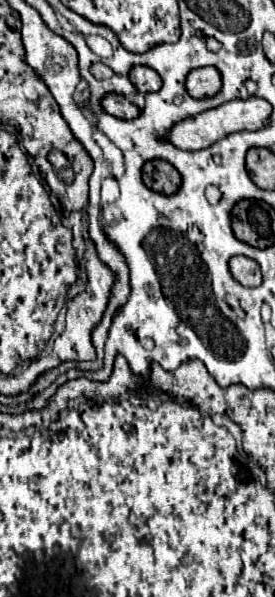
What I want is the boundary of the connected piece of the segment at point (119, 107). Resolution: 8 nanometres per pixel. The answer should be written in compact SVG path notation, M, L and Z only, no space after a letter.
M107 94L101 100L101 108L117 118L135 118L135 114L139 114L139 108L133 106L125 96L121 94Z

